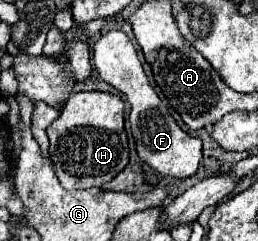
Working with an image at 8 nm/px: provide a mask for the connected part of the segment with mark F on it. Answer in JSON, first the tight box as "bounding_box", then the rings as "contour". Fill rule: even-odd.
{"bounding_box":[92,30,202,176],"contour":[[[112,30],[102,34],[102,38],[94,44],[92,60],[96,64],[96,70],[104,82],[120,90],[126,100],[130,102],[130,130],[136,138],[136,150],[138,156],[158,170],[164,176],[192,176],[196,174],[200,162],[202,162],[202,140],[188,136],[176,120],[170,116],[162,100],[158,98],[156,90],[150,86],[142,62],[138,60],[134,44],[128,40],[128,36],[122,30]]]}

